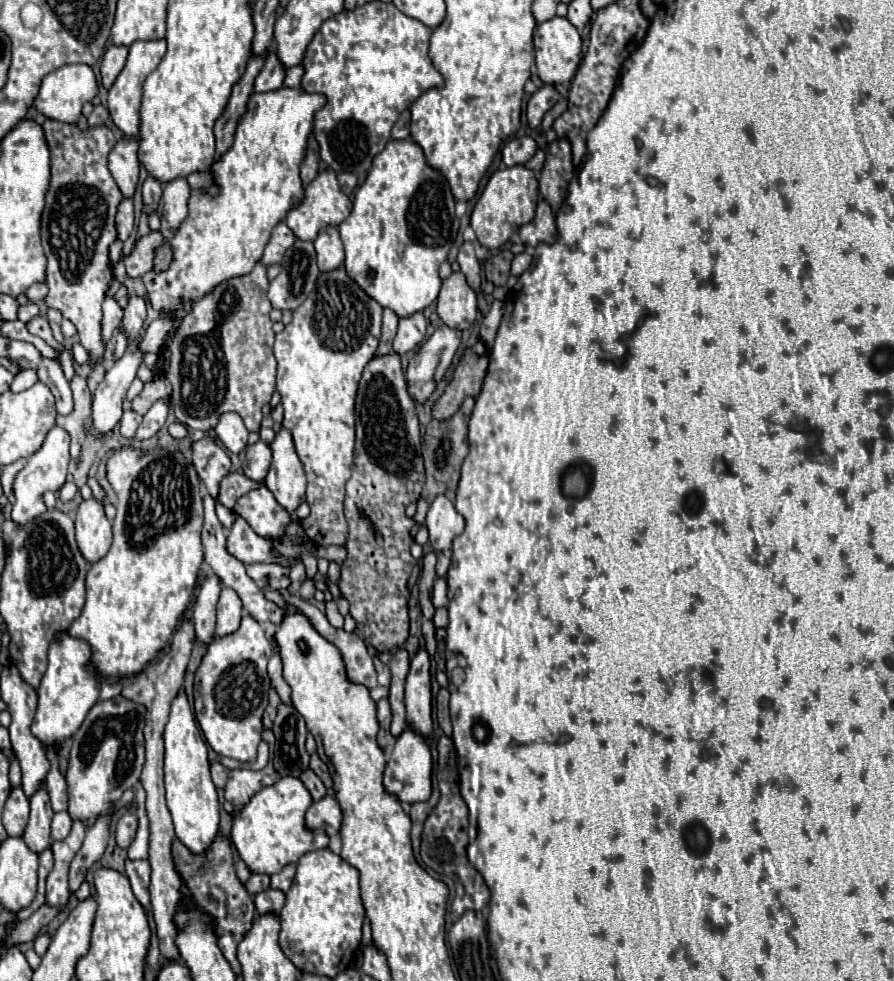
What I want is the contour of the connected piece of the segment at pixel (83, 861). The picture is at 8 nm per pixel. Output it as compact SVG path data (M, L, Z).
M104 815L104 819L96 819L96 823L86 831L84 843L70 863L70 891L76 891L80 887L90 865L102 857L102 853L108 845L110 819L112 819L112 815Z

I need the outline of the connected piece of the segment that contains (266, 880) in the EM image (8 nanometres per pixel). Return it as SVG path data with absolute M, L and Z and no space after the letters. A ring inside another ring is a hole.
M252 873L250 879L248 879L248 883L246 883L246 891L254 897L256 893L266 891L268 885L270 885L270 877L268 875L256 875L256 873Z

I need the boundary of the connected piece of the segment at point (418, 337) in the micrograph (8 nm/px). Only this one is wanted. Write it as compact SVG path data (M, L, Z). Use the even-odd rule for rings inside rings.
M414 313L412 317L400 319L392 351L398 355L406 355L408 351L416 349L424 341L424 337L426 337L426 319L422 313Z

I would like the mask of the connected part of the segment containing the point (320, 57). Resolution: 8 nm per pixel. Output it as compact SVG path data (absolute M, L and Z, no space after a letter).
M372 1L354 11L342 11L340 17L328 19L304 55L302 65L306 73L302 77L302 89L308 93L326 95L326 105L314 117L314 135L320 143L322 161L336 173L348 171L362 175L372 167L372 159L390 141L390 129L404 109L408 109L424 91L442 87L444 79L434 69L428 57L432 29L424 23L406 17L394 7L394 3Z

